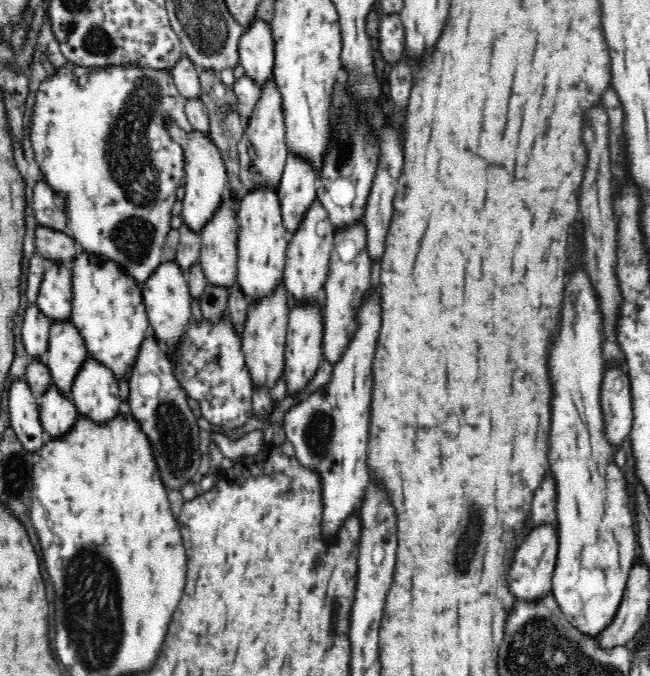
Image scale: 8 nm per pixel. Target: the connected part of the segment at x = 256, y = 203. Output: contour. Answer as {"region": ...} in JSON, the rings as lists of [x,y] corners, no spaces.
{"region":[[[256,187],[240,199],[237,206],[237,278],[242,293],[250,301],[269,295],[283,283],[287,246],[290,237],[282,221],[280,197],[276,187]]]}

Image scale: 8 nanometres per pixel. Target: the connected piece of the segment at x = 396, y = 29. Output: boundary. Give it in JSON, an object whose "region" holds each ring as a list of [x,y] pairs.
{"region":[[[384,14],[379,24],[379,46],[382,58],[397,64],[404,54],[404,27],[398,14]]]}

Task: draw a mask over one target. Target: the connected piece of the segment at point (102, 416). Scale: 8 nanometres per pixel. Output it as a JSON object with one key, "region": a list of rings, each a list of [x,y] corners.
{"region":[[[87,353],[71,386],[72,403],[79,416],[98,424],[116,418],[120,408],[120,390],[112,369]]]}

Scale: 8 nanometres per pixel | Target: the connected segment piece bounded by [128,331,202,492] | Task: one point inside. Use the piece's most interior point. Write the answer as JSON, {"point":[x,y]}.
{"point":[158,402]}

